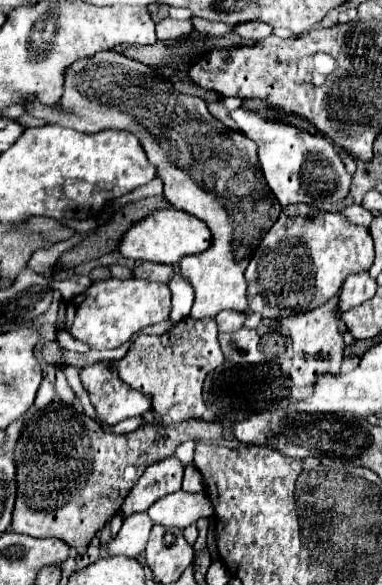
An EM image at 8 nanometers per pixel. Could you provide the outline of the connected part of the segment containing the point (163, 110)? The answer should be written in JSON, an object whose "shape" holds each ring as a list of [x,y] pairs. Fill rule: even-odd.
{"shape":[[[106,49],[102,53],[96,53],[94,57],[84,57],[82,61],[74,61],[74,67],[66,71],[64,95],[58,105],[38,105],[38,101],[20,103],[24,105],[26,113],[36,119],[42,119],[52,125],[58,123],[62,127],[72,127],[82,133],[98,133],[106,129],[134,133],[144,147],[148,161],[156,167],[158,177],[162,179],[166,201],[176,209],[194,213],[212,231],[212,243],[206,253],[182,257],[182,261],[178,263],[182,277],[194,287],[194,305],[190,317],[216,317],[222,309],[248,311],[244,271],[262,237],[270,231],[276,217],[280,215],[280,207],[276,207],[276,197],[262,177],[256,157],[256,143],[252,139],[218,121],[208,111],[204,99],[174,91],[170,81],[166,91],[166,79],[162,79],[156,69],[136,59],[130,59],[114,49]]]}

